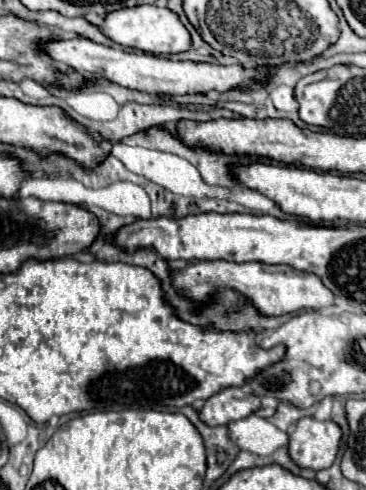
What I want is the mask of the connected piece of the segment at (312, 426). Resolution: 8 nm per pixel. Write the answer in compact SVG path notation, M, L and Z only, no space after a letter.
M301 418L293 430L289 430L289 456L297 466L309 468L309 470L323 470L329 468L335 462L335 456L339 452L339 442L341 442L341 428L331 422L319 422L315 418Z

